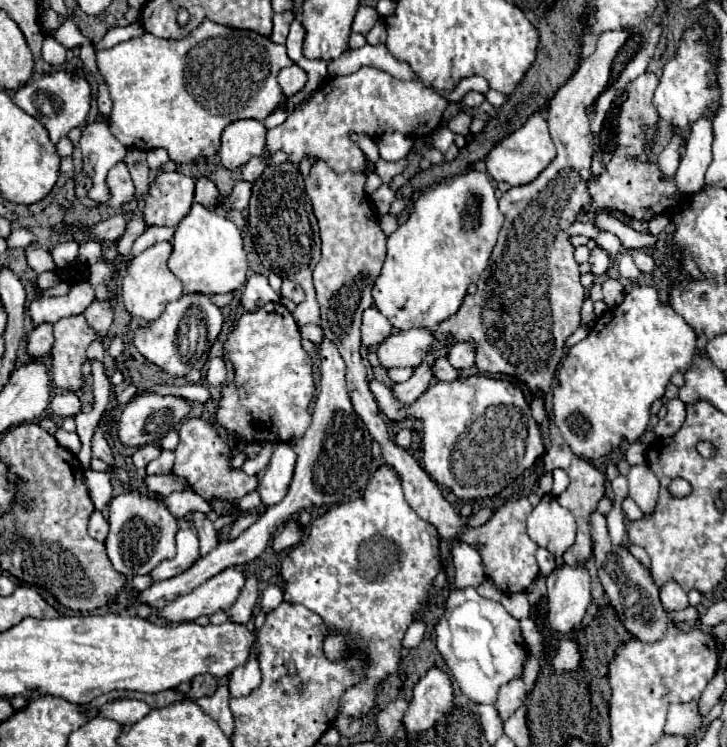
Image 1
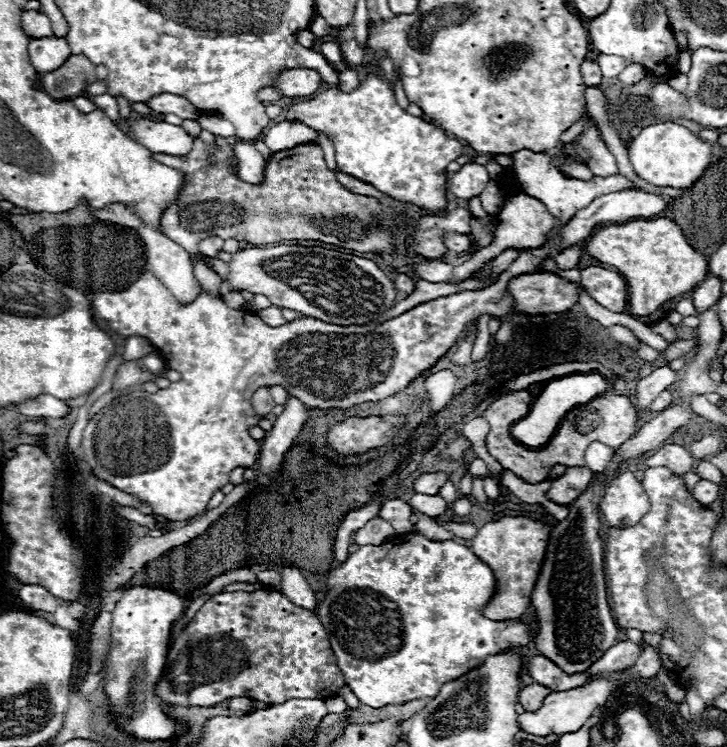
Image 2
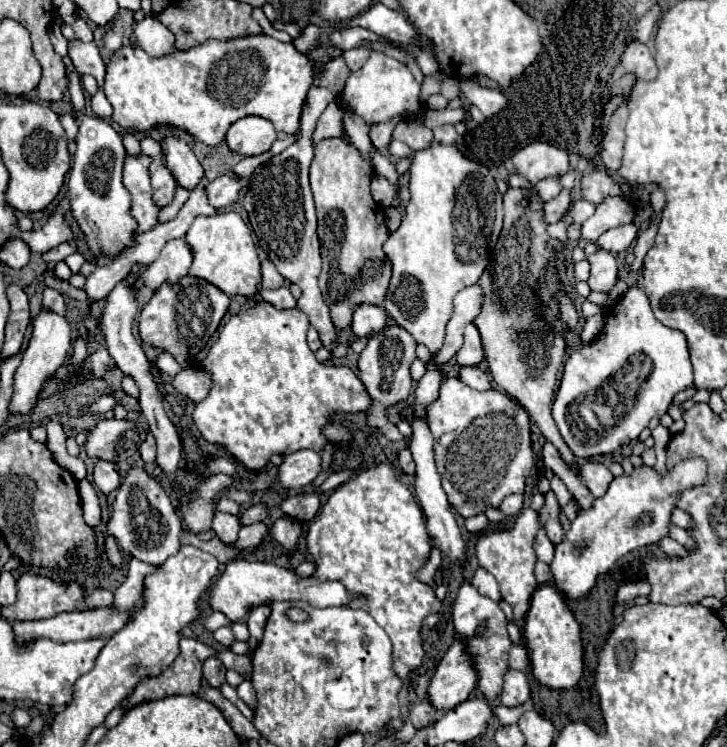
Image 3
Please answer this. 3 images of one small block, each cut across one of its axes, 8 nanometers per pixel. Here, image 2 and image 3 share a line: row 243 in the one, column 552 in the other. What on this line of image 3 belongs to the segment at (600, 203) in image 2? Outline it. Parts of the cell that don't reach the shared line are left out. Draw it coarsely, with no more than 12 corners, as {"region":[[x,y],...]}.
{"region":[[706,462],[638,466],[576,516],[550,562],[584,600],[624,554],[666,536]]}

